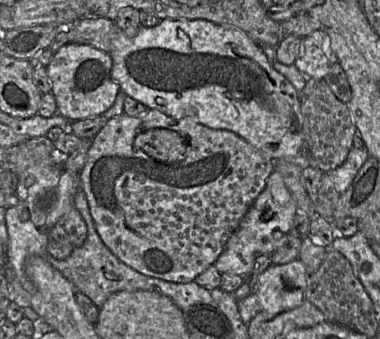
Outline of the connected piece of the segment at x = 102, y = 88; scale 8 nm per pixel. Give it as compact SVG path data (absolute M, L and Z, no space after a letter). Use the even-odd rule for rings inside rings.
M68 43L52 57L46 67L58 113L68 121L103 116L121 91L111 78L113 60L109 53L90 45Z

